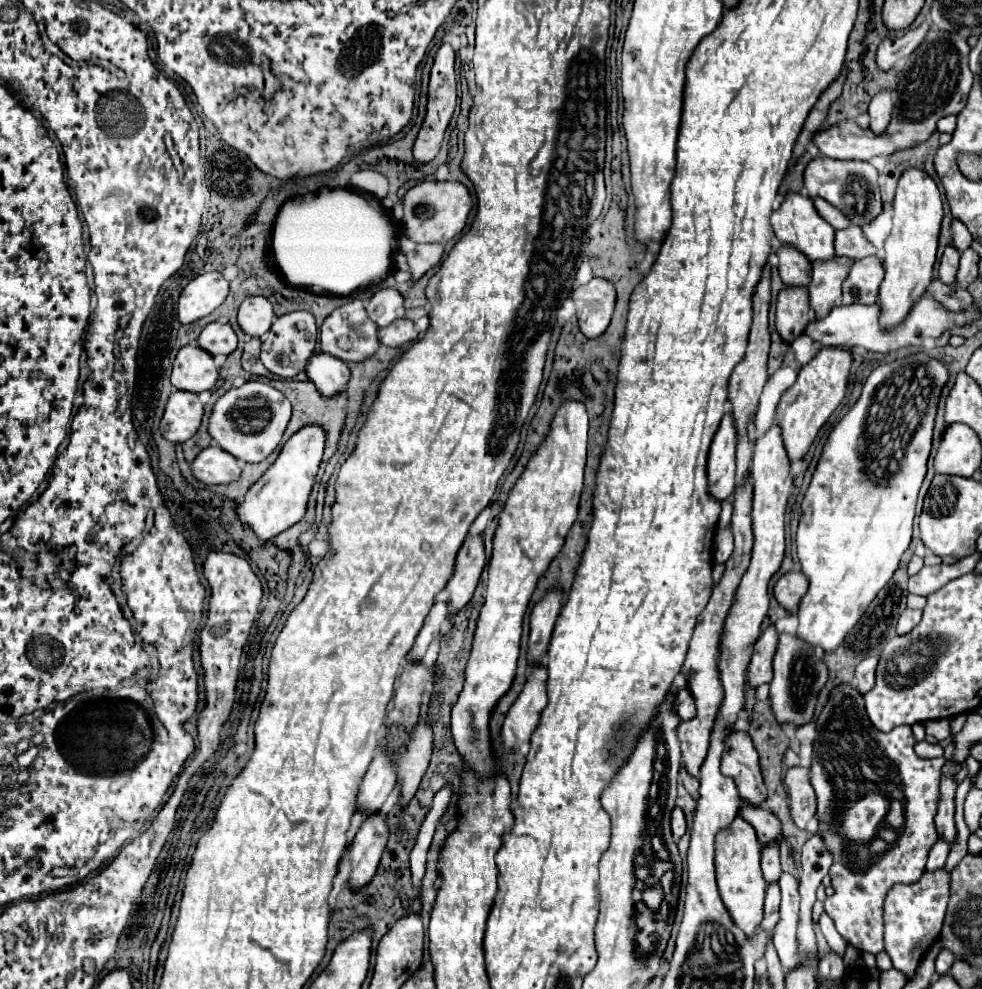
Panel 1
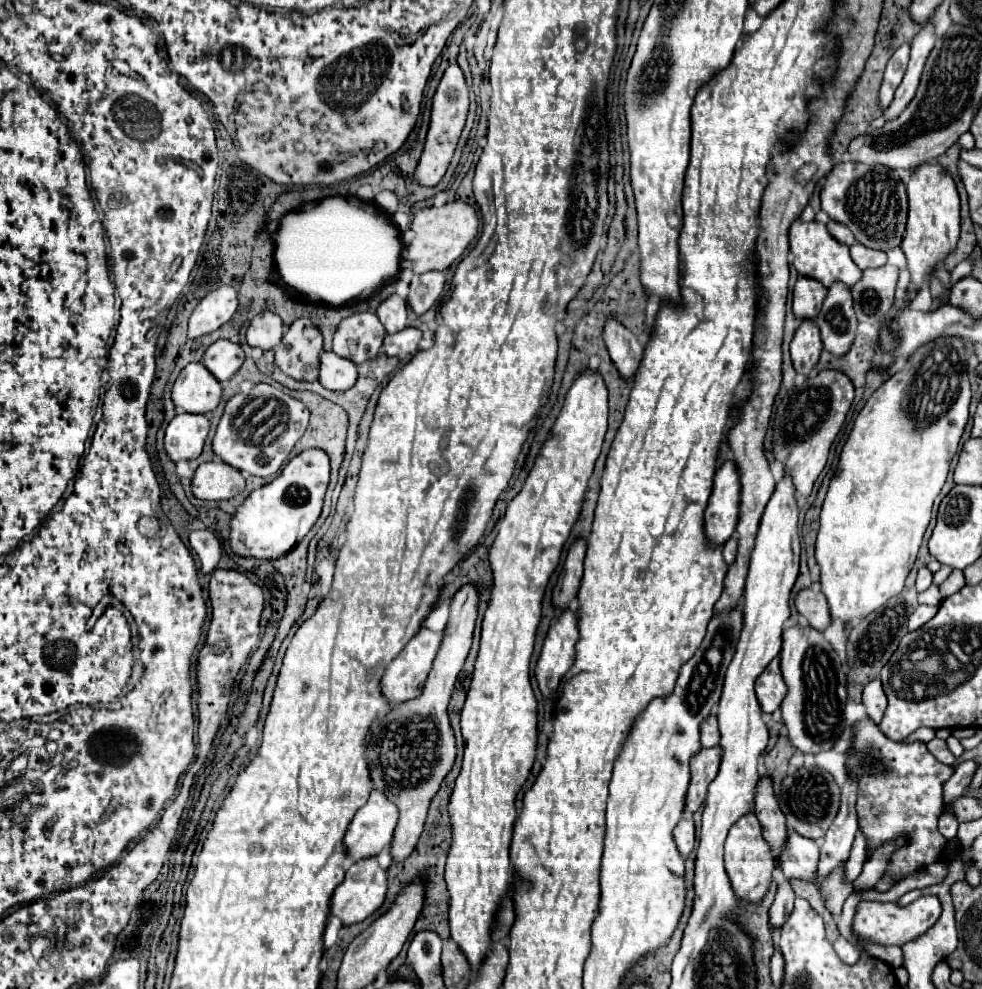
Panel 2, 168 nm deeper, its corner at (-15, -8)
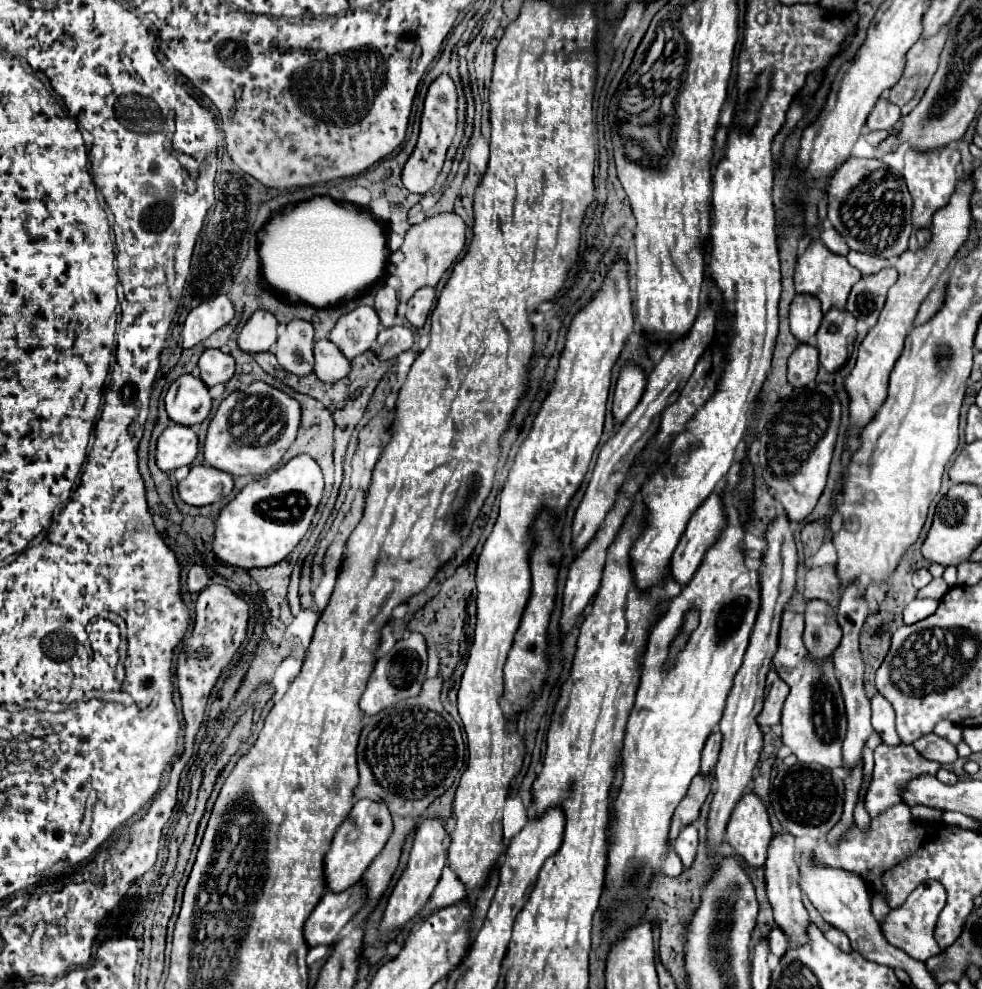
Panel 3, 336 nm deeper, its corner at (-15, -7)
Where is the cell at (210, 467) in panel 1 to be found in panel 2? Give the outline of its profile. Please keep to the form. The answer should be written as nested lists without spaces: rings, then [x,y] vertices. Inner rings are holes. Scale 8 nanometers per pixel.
[[[223,461],[201,463],[191,479],[191,491],[201,501],[231,499],[245,489],[245,477]]]

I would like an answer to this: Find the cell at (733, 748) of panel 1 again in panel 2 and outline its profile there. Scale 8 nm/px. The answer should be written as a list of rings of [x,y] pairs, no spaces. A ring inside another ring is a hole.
[[[763,777],[757,783],[757,791],[755,791],[755,817],[759,819],[761,827],[763,827],[763,839],[767,839],[773,857],[779,859],[783,847],[787,845],[787,827],[785,827],[785,815],[779,809],[779,803],[773,795],[773,787],[771,781],[767,777]]]

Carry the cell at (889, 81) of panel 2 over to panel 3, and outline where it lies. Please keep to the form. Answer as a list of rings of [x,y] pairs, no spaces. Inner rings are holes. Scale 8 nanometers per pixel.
[[[881,96],[867,118],[867,126],[871,130],[891,130],[897,120],[899,120],[899,106]]]

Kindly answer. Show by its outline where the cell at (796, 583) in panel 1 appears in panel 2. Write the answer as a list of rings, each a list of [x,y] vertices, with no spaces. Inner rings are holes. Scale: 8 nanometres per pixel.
[[[803,589],[795,599],[797,611],[809,621],[809,625],[817,631],[825,631],[831,625],[831,615],[827,607],[827,599],[821,591]]]

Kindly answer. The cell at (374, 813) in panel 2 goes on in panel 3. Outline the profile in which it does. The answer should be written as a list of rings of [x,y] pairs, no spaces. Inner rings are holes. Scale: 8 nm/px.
[[[359,798],[353,806],[353,810],[349,812],[349,816],[345,818],[343,826],[339,826],[331,850],[325,856],[325,878],[327,878],[327,888],[341,892],[345,888],[349,888],[351,884],[355,884],[357,880],[361,880],[361,876],[365,874],[365,870],[369,868],[369,864],[373,862],[373,858],[383,850],[383,846],[387,844],[389,836],[393,830],[393,818],[391,812],[387,808],[387,804],[383,802],[375,802],[369,798]]]

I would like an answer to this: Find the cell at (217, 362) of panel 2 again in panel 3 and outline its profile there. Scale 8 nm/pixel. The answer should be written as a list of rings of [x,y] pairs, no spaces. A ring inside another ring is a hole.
[[[209,348],[199,358],[199,376],[211,388],[219,382],[231,380],[235,374],[235,360],[229,352],[221,352],[219,348]]]

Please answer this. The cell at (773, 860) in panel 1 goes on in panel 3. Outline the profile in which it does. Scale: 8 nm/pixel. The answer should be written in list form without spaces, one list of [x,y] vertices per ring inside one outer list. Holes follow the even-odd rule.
[[[773,924],[769,932],[769,946],[775,956],[783,956],[783,952],[787,950],[787,934],[777,924]]]

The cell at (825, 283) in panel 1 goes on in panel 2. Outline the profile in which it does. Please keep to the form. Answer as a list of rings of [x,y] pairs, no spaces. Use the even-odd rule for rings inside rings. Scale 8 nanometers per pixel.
[[[833,283],[815,321],[821,331],[825,351],[835,357],[845,357],[855,341],[857,331],[851,289],[843,283]]]

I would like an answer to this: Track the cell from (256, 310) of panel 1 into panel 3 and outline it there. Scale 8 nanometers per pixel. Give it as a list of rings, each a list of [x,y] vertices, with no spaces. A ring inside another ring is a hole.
[[[257,310],[243,326],[239,334],[239,348],[257,354],[267,352],[277,340],[277,318],[267,310]]]

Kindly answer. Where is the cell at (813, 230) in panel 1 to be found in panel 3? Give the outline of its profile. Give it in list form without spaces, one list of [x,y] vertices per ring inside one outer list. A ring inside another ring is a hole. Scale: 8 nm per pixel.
[[[819,238],[811,240],[811,244],[805,248],[805,252],[797,258],[795,264],[795,290],[799,294],[813,294],[821,300],[823,312],[827,312],[831,306],[845,308],[849,290],[853,288],[855,282],[861,280],[861,272],[855,270],[845,256],[833,254]]]

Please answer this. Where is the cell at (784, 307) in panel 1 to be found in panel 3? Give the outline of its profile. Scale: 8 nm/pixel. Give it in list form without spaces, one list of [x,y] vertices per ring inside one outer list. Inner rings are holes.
[[[799,344],[789,356],[787,380],[791,386],[807,386],[815,380],[819,368],[819,352],[811,344]]]

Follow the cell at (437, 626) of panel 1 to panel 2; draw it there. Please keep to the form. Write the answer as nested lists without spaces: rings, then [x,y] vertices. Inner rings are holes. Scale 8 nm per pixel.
[[[423,629],[385,667],[383,677],[381,677],[381,693],[389,699],[389,703],[403,703],[403,701],[409,701],[409,699],[415,699],[415,697],[421,695],[423,683],[425,683],[425,679],[427,679],[427,675],[431,671],[431,665],[433,665],[433,659],[437,655],[437,649],[441,645],[441,639],[443,639],[443,631],[441,633],[435,633],[435,631]]]

